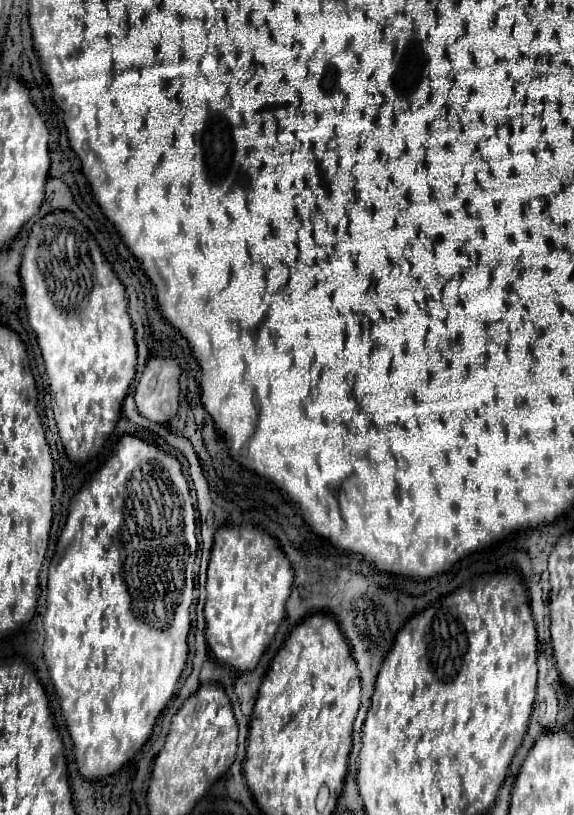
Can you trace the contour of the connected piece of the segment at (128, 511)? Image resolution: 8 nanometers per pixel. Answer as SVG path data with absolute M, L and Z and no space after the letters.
M124 435L116 447L116 453L104 463L104 467L90 479L74 497L68 513L68 521L62 529L56 555L48 569L48 609L44 615L44 661L48 665L50 681L60 697L62 715L70 737L74 741L74 757L78 771L84 779L96 781L118 773L150 739L154 723L170 697L174 695L180 673L188 657L188 631L190 631L190 605L194 599L194 561L196 561L196 519L188 481L182 475L178 459L166 455L158 447L140 441L138 437Z

